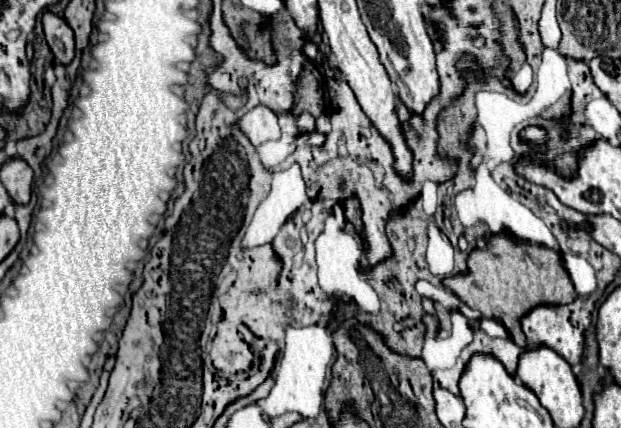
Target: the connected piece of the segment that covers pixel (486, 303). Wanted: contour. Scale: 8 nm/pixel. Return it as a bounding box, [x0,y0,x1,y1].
[444,234,576,350]

